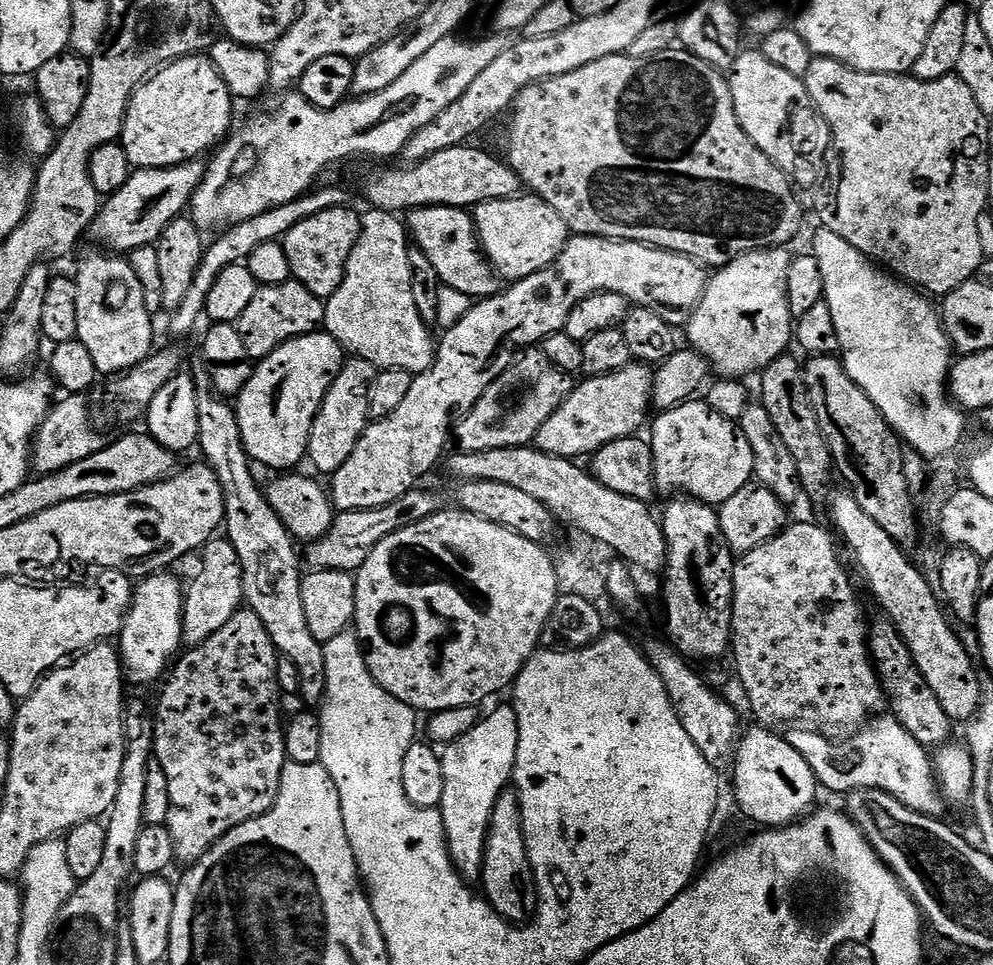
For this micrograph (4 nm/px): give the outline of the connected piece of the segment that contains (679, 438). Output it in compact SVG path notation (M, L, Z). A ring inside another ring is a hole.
M700 398L661 411L657 416L660 417L656 421L651 421L650 443L656 487L661 493L683 494L719 506L753 479L754 450L750 450L750 442L746 442L746 434L742 434L737 421L722 418Z

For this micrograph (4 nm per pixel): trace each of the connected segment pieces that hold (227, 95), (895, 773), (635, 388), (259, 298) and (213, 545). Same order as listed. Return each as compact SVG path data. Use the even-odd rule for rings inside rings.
M207 55L183 56L160 69L132 95L118 142L126 150L126 158L130 158L133 169L172 168L176 164L185 164L187 160L203 157L203 152L211 153L225 139L223 136L232 124L232 104L232 91L226 82L222 82L218 70Z
M880 714L868 721L857 731L854 738L844 738L837 743L835 739L820 735L811 730L796 730L790 739L794 750L810 762L816 783L821 789L847 794L859 788L882 790L890 794L902 806L923 816L943 817L946 801L936 782L936 770L929 749L923 748L909 734L896 717Z
M633 362L622 370L589 376L581 379L564 399L562 406L542 422L534 447L539 452L569 458L591 457L602 446L618 438L635 436L649 419L652 408L652 378L654 372L649 365ZM648 416L648 417L647 417Z
M293 279L278 286L266 284L257 287L250 306L242 310L235 322L242 343L246 346L246 354L253 362L259 362L278 350L278 346L317 331L324 323L324 306L325 301L321 297L310 294L306 286Z
M226 538L209 540L200 558L200 569L192 581L187 581L184 594L182 641L188 648L196 648L206 642L210 634L218 634L244 604L244 571L238 562L238 550L234 550L230 541Z

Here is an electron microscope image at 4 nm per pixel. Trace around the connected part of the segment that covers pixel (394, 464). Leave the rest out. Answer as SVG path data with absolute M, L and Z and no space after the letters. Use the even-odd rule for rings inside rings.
M569 235L562 254L549 268L509 283L496 295L483 297L479 302L473 303L476 305L441 340L439 337L436 359L424 372L413 375L410 391L399 404L398 410L394 410L394 414L390 414L385 420L369 423L358 446L354 446L354 454L346 458L338 471L331 473L330 495L333 505L340 512L381 508L417 487L423 481L420 479L439 462L440 455L441 460L445 455L444 443L447 440L449 443L454 421L475 406L490 382L497 380L519 353L539 345L550 334L564 331L566 318L570 318L570 310L574 310L574 306L578 306L582 298L590 298L596 292L622 294L629 305L649 308L666 323L684 326L704 297L704 287L709 279L705 265L677 252L667 252L665 248L652 248L649 244L633 240Z

